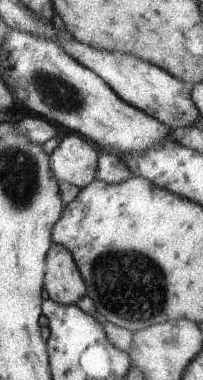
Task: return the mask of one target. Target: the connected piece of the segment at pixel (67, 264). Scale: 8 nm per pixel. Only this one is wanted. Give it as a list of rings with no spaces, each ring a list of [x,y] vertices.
[[[52,243],[45,261],[43,287],[49,299],[61,305],[76,305],[87,294],[87,286],[70,251]]]

